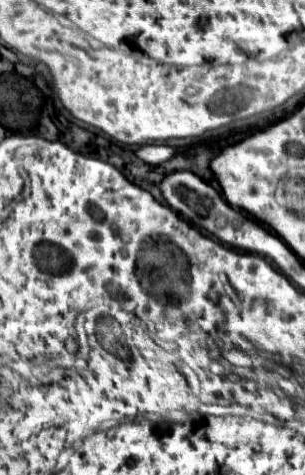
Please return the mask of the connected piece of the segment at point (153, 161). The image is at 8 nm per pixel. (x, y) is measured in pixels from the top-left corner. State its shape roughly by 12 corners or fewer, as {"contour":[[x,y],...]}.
{"contour":[[163,143],[143,145],[137,157],[149,165],[161,165],[175,155]]}

